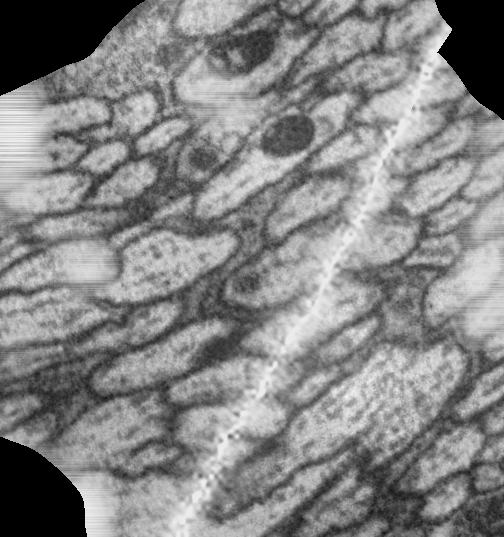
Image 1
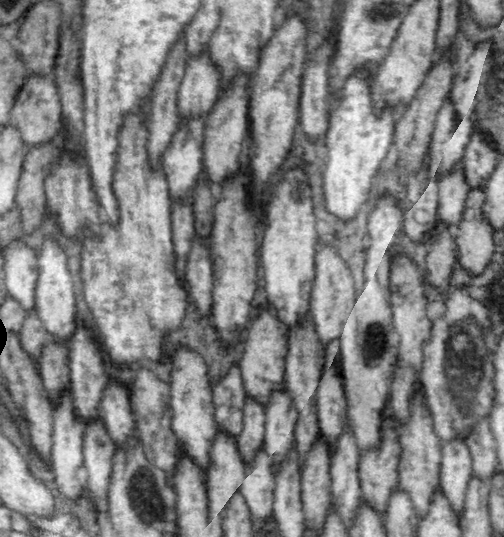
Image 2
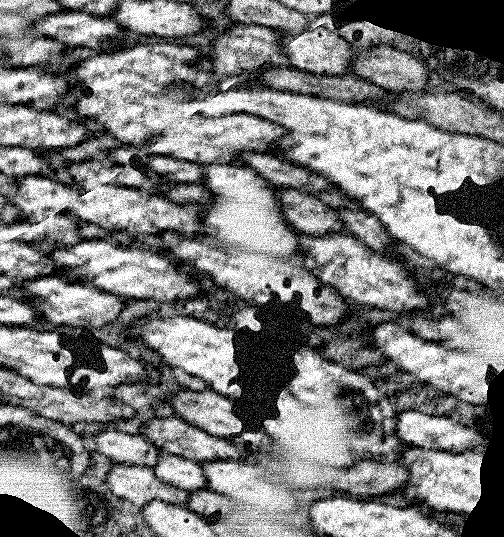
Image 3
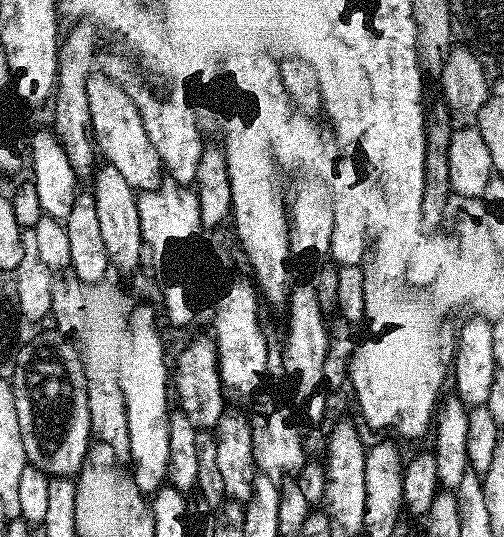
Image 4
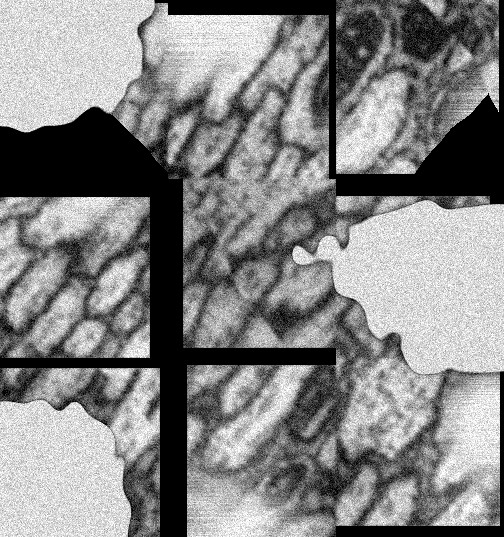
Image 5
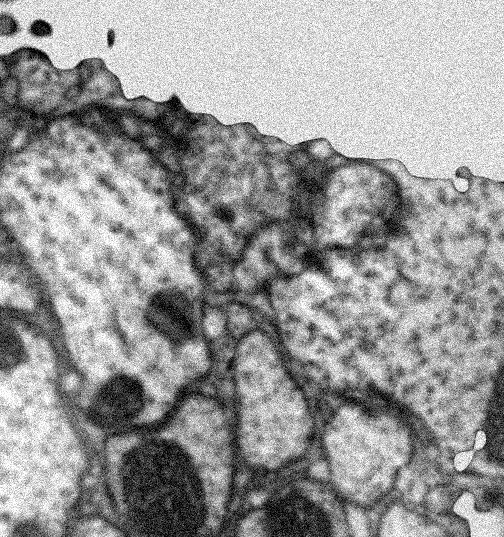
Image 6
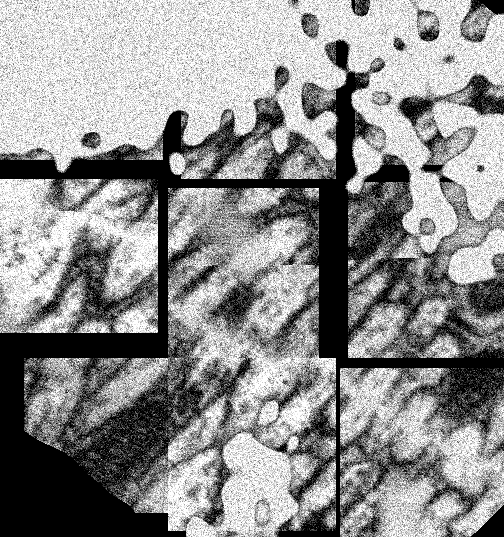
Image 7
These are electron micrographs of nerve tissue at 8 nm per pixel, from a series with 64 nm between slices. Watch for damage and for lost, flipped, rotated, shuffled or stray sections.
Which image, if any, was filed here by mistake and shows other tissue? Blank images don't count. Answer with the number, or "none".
6

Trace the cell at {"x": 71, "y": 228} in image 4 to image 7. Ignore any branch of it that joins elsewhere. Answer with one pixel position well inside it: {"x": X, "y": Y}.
{"x": 378, "y": 329}

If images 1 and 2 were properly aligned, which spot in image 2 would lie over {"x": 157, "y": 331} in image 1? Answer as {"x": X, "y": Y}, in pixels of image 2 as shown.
{"x": 305, "y": 86}

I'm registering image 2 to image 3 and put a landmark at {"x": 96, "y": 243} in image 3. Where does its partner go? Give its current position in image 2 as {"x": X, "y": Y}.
{"x": 271, "y": 303}

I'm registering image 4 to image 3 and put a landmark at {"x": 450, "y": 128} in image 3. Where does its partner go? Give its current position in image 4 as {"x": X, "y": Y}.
{"x": 412, "y": 2}

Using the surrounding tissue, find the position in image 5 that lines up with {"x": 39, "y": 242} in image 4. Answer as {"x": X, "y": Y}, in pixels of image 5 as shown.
{"x": 107, "y": 332}

